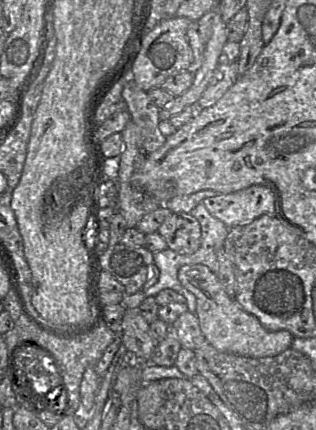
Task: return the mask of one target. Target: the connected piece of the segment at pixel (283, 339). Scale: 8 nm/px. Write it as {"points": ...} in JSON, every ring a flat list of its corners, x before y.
{"points":[[202,264,183,265,178,271,183,287,196,297,195,315,207,342,220,352,263,358,279,355,291,348,293,336,286,330,269,331,259,320,243,310,223,288,218,277]]}

